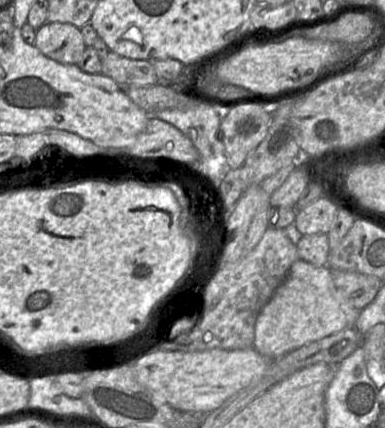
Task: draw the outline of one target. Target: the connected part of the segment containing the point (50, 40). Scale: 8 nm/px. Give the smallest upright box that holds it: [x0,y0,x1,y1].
[34,22,86,65]

